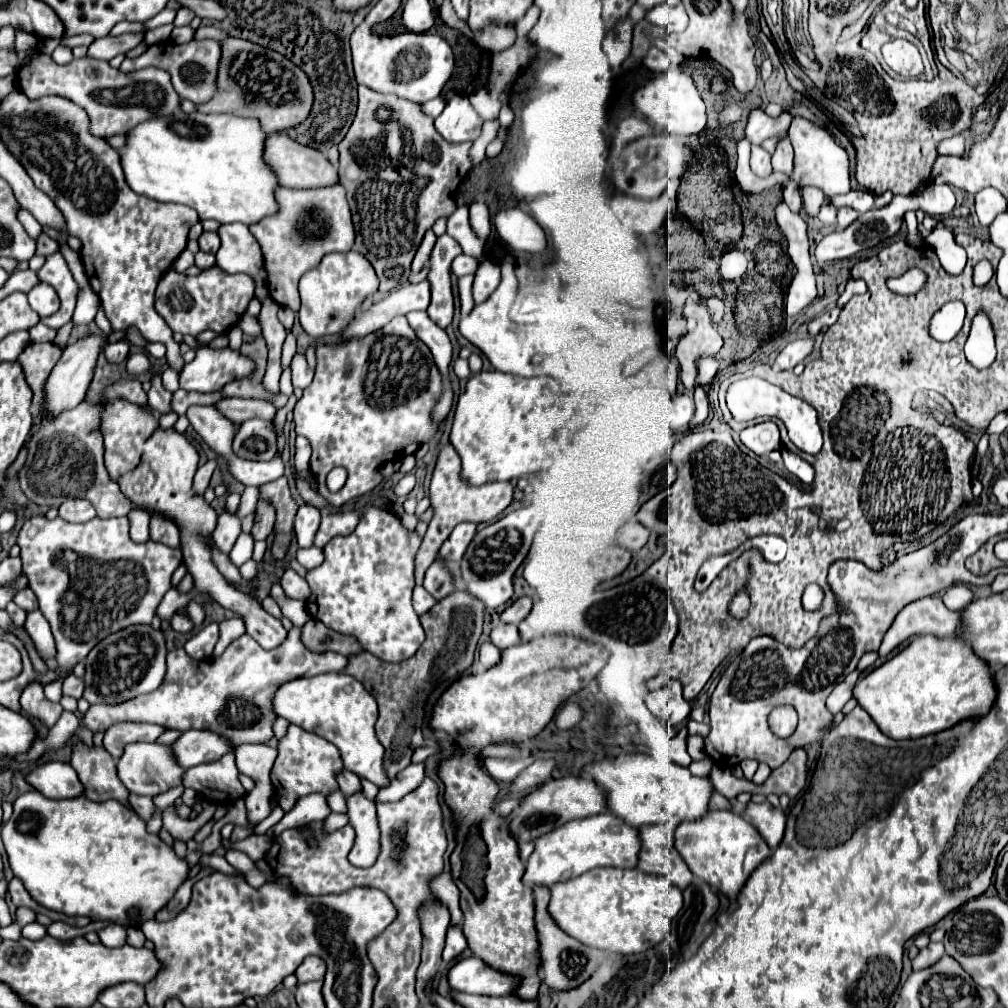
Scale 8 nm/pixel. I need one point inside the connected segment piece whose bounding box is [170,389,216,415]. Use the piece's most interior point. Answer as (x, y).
(181, 400)

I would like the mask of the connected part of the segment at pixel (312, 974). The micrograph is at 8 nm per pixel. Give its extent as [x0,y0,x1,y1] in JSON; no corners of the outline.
[296,957,326,985]

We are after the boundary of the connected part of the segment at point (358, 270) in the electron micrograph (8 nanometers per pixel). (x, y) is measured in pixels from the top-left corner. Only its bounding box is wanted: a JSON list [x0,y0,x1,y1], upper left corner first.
[298,251,380,337]

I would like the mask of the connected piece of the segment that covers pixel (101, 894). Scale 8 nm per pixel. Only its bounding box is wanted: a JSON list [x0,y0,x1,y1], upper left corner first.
[2,791,190,927]

